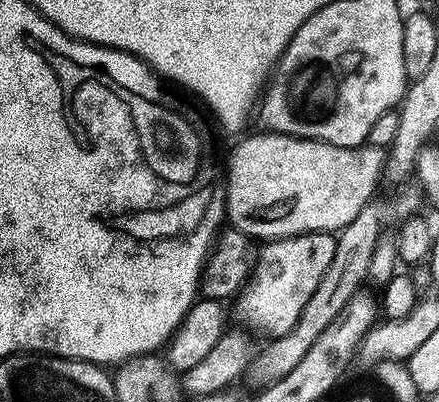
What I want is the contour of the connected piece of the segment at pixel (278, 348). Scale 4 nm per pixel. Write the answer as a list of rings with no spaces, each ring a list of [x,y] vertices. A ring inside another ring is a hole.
[[[379,202],[367,203],[365,209],[361,209],[361,213],[357,213],[357,217],[353,217],[353,221],[349,221],[349,225],[345,225],[342,231],[338,232],[333,262],[329,265],[329,269],[325,269],[325,277],[321,277],[317,289],[313,289],[313,297],[309,297],[297,325],[293,325],[293,329],[289,329],[289,333],[285,333],[280,339],[271,339],[268,347],[264,351],[262,348],[256,354],[249,371],[257,378],[264,379],[264,384],[268,385],[275,380],[284,379],[312,348],[317,337],[338,317],[349,299],[364,286],[370,257],[374,246],[377,245],[377,237],[385,228],[383,219],[395,211],[393,204]]]

